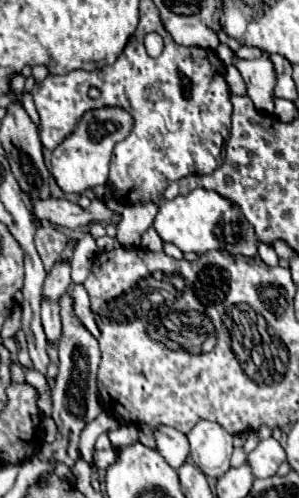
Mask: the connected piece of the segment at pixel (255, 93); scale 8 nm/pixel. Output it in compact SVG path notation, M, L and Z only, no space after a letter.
M223 45L217 49L219 59L225 65L235 65L239 73L243 75L243 81L247 85L247 95L255 103L255 107L261 113L273 113L273 87L275 87L275 71L273 63L265 59L237 59L231 49L225 49Z

